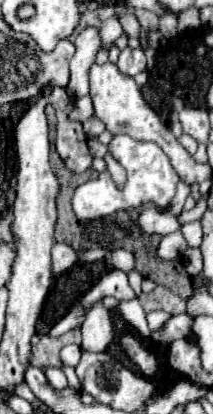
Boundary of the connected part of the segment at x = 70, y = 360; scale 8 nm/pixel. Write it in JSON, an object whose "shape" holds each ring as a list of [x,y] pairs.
{"shape":[[[70,344],[70,346],[62,348],[60,360],[62,360],[62,364],[66,364],[66,366],[76,366],[78,360],[80,360],[80,346]]]}

